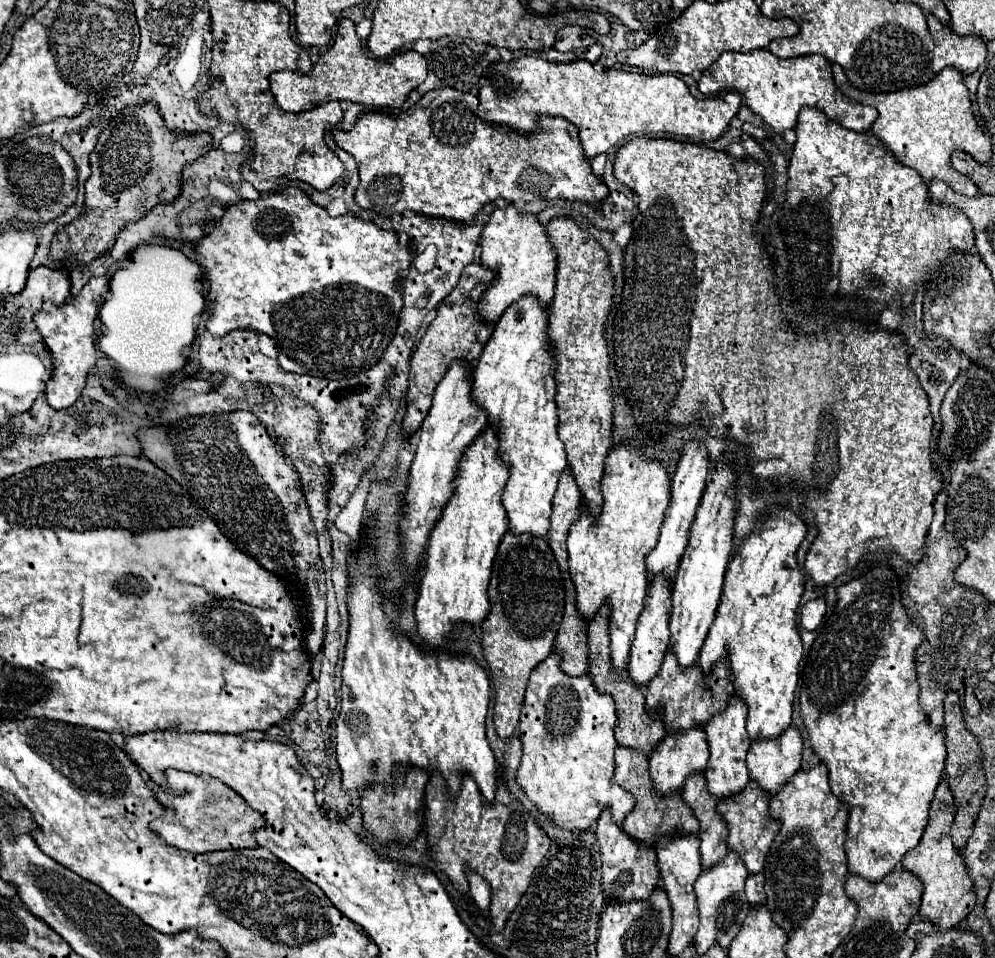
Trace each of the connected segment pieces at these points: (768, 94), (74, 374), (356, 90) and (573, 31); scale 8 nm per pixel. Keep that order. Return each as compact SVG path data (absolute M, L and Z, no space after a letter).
M768 48L752 50L746 54L724 52L708 70L702 72L698 88L704 94L716 94L716 92L728 92L728 90L738 92L744 98L744 102L750 106L750 110L762 116L764 122L770 124L778 134L784 134L786 130L796 126L798 112L806 104L822 110L824 114L832 116L834 122L856 132L870 130L870 126L878 116L876 108L854 102L836 88L832 80L832 66L820 54L808 54L798 58L778 58Z
M94 276L84 284L78 296L70 298L62 306L44 302L40 312L34 316L42 340L52 356L52 378L46 384L46 400L56 410L70 408L78 400L80 392L84 390L88 370L98 360L98 338L102 334L102 322L98 318L98 312L100 306L104 304L106 294L108 294L108 278Z
M344 18L338 24L338 34L330 50L314 64L308 74L280 70L270 74L270 88L278 106L286 112L312 110L330 100L350 100L372 108L400 108L418 84L426 80L426 60L416 50L400 52L390 58L374 58L362 50L356 36L356 24Z
M566 26L566 28L558 30L554 48L560 50L560 52L568 52L568 50L582 48L582 46L588 46L588 44L594 44L594 42L596 42L596 40L592 40L592 36L586 34L584 28L578 28L578 26Z

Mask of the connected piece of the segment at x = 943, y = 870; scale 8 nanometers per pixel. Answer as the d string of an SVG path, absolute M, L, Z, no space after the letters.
M942 778L938 788L936 788L936 796L934 796L932 806L930 806L928 826L924 830L920 844L914 850L910 850L908 856L902 858L902 864L910 872L920 876L924 882L922 906L918 912L920 918L932 920L940 930L948 930L948 928L956 926L964 916L968 916L972 912L972 908L976 904L976 892L974 892L972 878L968 876L964 856L952 844L952 836L950 836L950 826L954 822L954 814L956 814L956 802L954 802L954 796L950 792L948 780Z

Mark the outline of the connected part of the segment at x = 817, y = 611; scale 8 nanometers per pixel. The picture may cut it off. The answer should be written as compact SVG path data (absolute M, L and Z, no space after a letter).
M824 598L810 600L810 602L800 610L800 624L802 624L802 628L814 630L814 628L820 624L824 612L826 612L826 602L824 602Z

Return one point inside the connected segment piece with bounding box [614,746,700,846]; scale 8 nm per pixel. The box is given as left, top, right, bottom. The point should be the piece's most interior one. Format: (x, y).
(653, 816)

